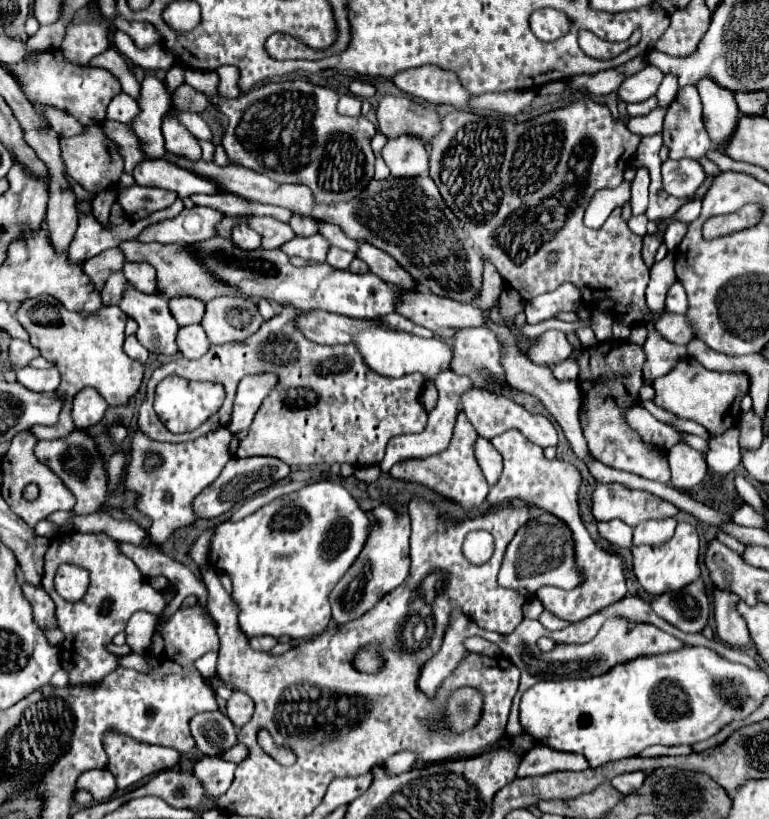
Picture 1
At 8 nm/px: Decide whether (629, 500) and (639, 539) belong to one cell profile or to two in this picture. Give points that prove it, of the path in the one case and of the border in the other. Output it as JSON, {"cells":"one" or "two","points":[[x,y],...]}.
{"cells":"two","points":[[633,528],[636,528],[639,524],[642,524],[642,521],[678,517]]}

